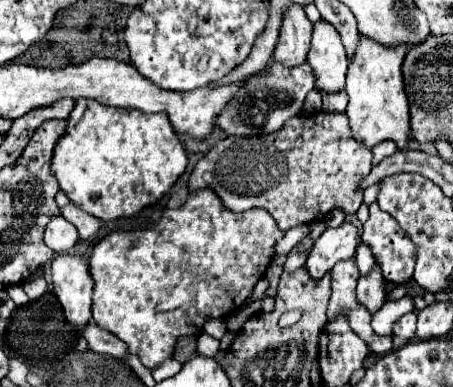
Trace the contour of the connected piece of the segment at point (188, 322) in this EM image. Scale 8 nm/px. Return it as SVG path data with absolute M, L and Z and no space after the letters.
M198 189L198 191L188 191L188 199L184 205L180 205L178 209L170 209L166 207L162 217L146 229L132 229L132 231L112 231L110 235L106 235L92 251L90 255L90 273L94 279L94 297L92 297L92 313L94 313L94 323L110 333L114 333L120 341L126 343L128 351L138 355L140 361L148 367L154 369L160 361L168 359L172 355L174 343L180 335L200 335L202 333L202 323L206 317L226 317L230 315L234 309L238 309L250 295L252 287L264 277L266 267L270 265L270 259L274 257L274 243L282 237L284 233L278 229L278 225L274 223L274 217L268 211L262 211L260 207L244 211L244 213L234 213L230 211L220 199L218 195L214 195L214 191L206 189Z

